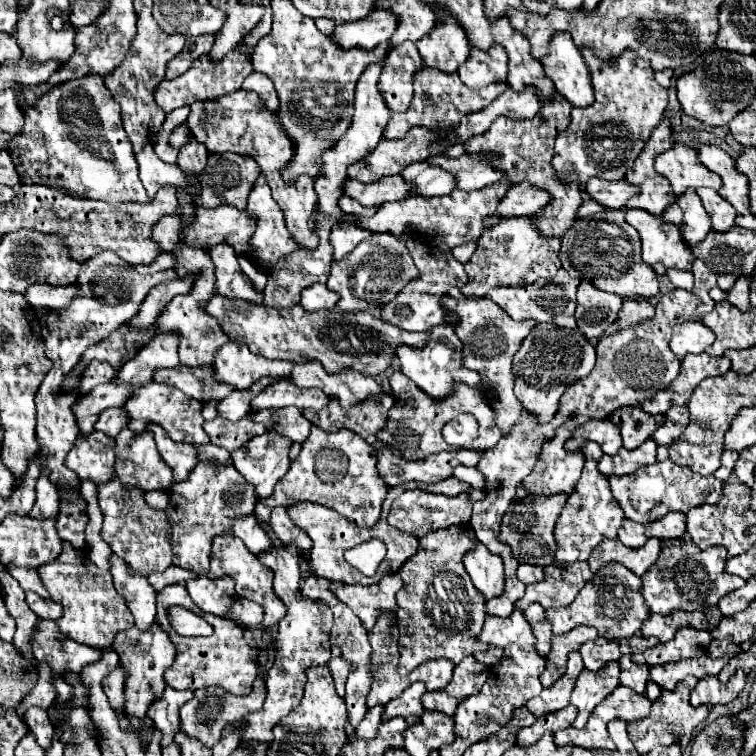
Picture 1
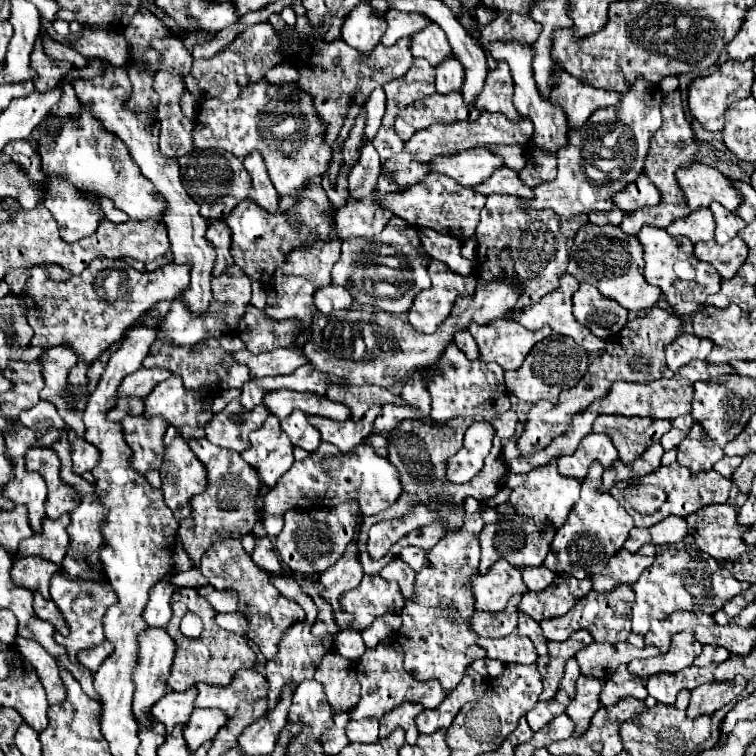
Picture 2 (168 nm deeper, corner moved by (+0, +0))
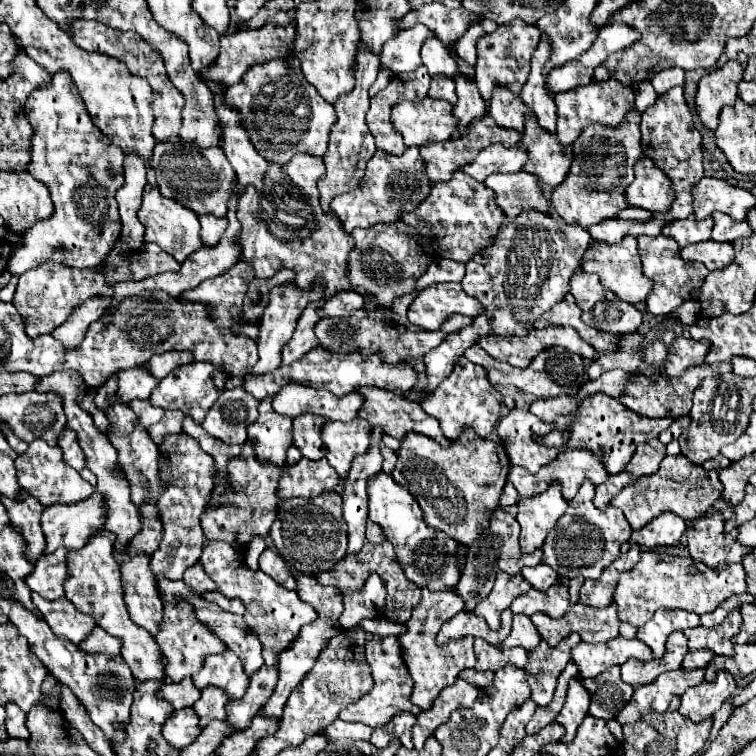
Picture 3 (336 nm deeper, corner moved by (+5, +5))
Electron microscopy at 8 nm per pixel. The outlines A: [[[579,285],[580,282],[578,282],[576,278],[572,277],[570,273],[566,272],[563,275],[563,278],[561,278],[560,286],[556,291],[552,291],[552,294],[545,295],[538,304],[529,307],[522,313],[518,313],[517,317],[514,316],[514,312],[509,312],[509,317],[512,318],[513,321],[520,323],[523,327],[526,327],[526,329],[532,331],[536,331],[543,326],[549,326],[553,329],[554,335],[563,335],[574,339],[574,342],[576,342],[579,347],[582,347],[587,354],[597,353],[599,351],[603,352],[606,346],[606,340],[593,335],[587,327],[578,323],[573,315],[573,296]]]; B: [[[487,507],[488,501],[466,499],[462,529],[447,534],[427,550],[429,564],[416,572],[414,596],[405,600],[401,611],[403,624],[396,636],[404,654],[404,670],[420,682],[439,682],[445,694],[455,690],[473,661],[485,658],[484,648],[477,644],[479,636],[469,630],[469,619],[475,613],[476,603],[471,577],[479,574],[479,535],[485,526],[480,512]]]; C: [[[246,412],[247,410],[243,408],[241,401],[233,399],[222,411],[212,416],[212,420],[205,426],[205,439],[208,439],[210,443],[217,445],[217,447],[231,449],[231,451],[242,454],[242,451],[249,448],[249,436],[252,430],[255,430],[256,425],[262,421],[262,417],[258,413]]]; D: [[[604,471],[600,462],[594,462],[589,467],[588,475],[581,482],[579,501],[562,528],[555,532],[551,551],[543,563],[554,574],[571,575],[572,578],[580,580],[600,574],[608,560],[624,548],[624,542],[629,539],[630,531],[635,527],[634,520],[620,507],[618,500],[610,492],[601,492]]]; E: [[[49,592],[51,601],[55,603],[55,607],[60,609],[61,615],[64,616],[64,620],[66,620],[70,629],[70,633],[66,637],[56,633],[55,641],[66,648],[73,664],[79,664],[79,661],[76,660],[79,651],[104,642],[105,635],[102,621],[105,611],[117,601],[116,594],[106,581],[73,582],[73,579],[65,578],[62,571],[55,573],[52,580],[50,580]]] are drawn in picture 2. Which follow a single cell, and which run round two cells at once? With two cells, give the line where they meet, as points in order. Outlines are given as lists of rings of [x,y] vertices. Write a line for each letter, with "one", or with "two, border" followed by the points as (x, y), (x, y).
A: one
B: one
C: one
D: one
E: one

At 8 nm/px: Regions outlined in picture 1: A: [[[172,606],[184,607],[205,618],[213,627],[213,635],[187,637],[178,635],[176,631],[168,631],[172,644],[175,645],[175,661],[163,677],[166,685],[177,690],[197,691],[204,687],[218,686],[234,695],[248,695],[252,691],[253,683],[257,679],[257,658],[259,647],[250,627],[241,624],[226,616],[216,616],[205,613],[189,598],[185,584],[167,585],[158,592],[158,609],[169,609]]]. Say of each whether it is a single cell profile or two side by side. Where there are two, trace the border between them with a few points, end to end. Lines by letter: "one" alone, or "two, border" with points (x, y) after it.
A: one

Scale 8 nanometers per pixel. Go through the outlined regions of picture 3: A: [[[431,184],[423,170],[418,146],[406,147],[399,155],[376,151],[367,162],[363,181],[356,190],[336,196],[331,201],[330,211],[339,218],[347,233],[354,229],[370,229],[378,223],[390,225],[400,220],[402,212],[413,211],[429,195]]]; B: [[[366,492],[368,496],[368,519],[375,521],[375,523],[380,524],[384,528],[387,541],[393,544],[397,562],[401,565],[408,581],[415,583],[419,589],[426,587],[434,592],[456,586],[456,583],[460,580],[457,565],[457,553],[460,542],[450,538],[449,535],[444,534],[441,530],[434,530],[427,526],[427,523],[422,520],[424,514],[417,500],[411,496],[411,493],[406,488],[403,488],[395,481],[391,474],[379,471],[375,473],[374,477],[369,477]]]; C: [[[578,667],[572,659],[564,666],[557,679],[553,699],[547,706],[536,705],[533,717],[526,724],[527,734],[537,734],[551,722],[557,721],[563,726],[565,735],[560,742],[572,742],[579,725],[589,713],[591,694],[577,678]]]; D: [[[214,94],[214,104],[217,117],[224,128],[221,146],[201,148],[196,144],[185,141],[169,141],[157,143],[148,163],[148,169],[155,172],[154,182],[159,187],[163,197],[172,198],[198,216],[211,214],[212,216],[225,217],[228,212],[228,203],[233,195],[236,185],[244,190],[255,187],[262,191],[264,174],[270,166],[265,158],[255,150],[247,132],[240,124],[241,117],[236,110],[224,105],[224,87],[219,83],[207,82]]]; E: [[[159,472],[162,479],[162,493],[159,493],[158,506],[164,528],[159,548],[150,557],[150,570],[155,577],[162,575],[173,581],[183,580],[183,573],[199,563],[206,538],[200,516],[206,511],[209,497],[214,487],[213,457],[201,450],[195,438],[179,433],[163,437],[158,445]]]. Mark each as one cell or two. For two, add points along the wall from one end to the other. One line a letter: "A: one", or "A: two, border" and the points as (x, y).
A: one
B: one
C: two, border (575, 676), (567, 684), (564, 702), (555, 716), (556, 720)
D: two, border (221, 146), (227, 161), (234, 170), (238, 184)
E: one

